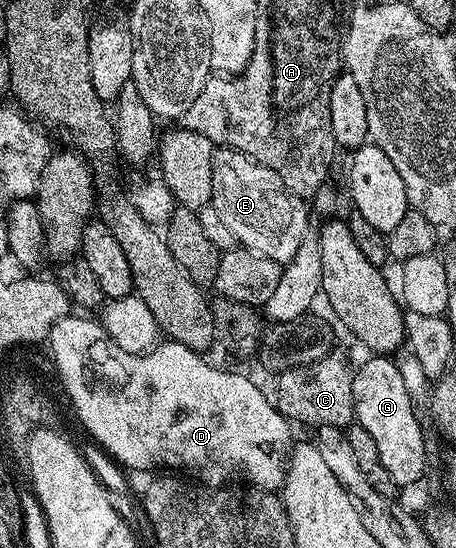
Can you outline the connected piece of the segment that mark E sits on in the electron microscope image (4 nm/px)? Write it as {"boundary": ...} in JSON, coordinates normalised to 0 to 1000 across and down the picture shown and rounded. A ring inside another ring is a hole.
{"boundary":[[[482,270],[465,285],[465,365],[461,374],[513,423],[520,443],[583,474],[616,482],[640,478],[675,420],[678,378],[669,363],[649,361],[592,307],[526,274]]]}

